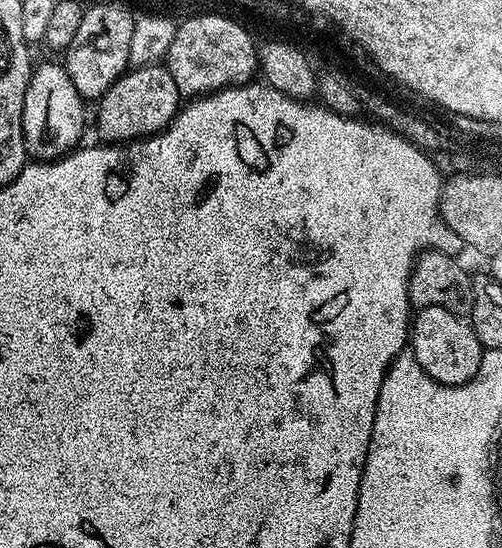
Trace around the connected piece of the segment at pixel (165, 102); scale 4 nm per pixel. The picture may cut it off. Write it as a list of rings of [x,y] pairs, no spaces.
[[[165,65],[152,67],[135,67],[127,70],[125,75],[113,83],[97,100],[99,140],[110,145],[133,143],[135,139],[147,139],[165,131],[180,110],[180,96],[176,89],[176,81],[172,81],[172,73]]]

